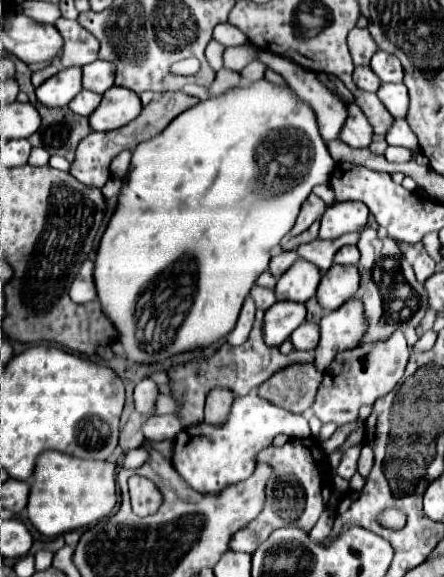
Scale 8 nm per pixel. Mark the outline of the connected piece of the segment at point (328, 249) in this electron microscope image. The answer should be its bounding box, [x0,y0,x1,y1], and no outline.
[296,232,360,274]

